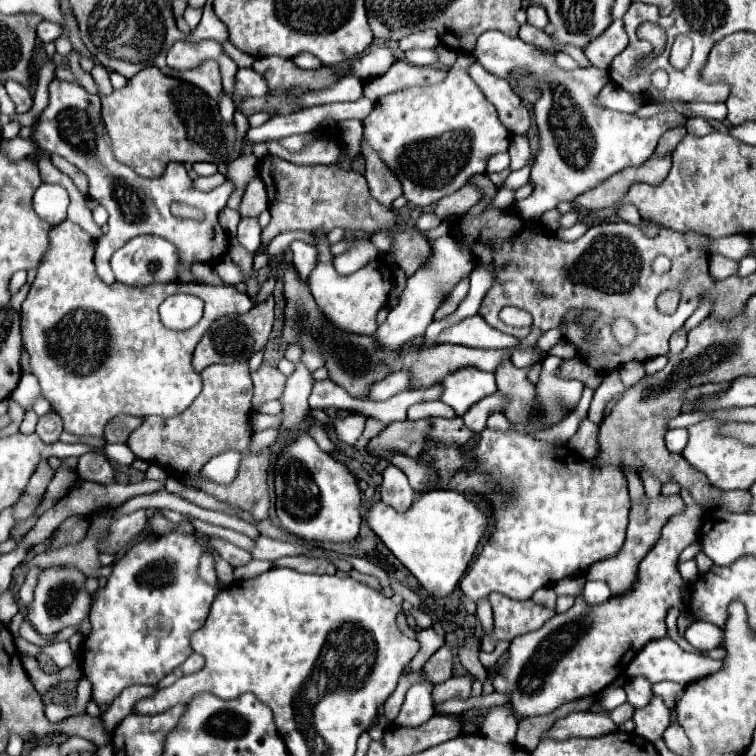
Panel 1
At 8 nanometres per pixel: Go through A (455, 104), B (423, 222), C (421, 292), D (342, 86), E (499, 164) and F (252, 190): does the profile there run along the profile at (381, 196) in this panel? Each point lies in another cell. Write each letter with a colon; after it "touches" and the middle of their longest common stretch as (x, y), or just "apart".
A: touches (387, 166)
B: apart
C: apart
D: apart
E: apart
F: apart

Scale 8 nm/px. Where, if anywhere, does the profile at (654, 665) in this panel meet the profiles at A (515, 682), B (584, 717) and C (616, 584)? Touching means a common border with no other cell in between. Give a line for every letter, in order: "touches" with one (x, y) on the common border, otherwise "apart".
A: touches (640, 650)
B: apart
C: apart

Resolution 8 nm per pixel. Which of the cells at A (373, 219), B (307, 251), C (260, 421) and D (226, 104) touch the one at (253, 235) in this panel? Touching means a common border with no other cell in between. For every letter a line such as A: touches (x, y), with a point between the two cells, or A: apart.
A: touches (260, 238)
B: apart
C: apart
D: apart

